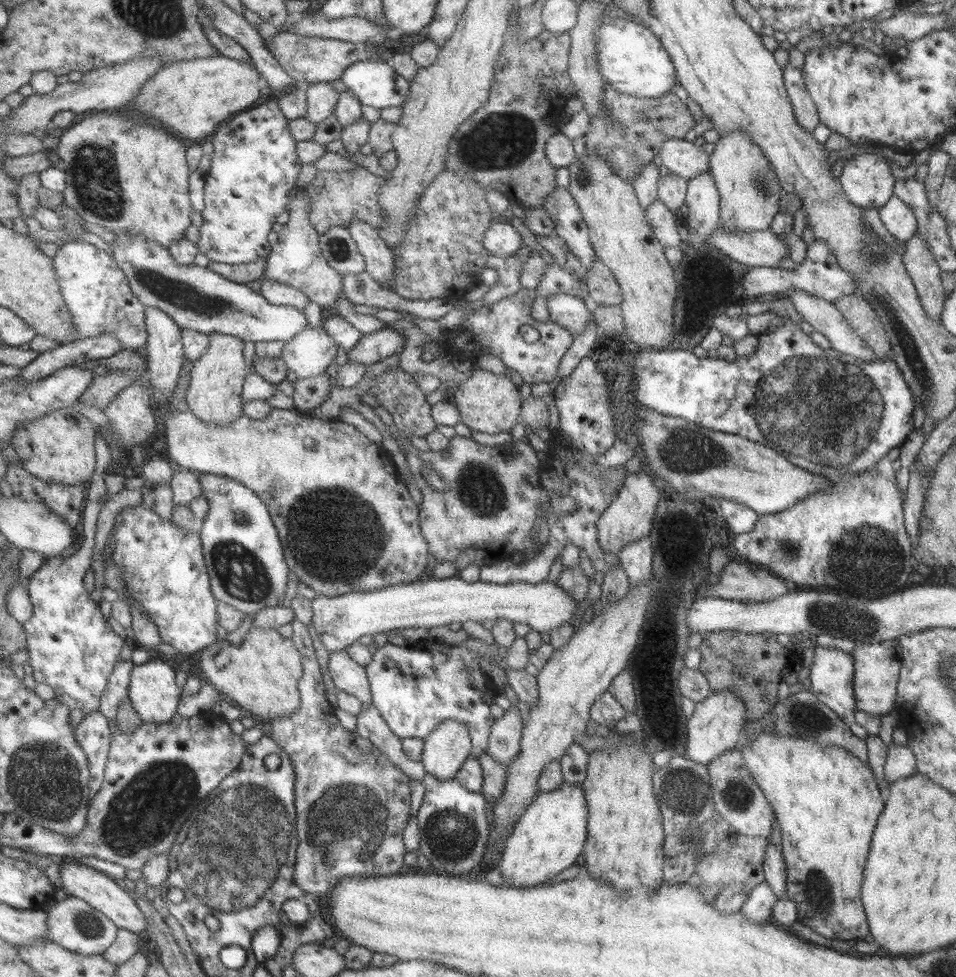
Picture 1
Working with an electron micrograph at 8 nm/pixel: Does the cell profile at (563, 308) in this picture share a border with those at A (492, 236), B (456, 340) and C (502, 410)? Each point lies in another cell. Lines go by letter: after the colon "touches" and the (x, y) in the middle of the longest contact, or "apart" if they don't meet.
A: apart
B: touches (562, 327)
C: apart

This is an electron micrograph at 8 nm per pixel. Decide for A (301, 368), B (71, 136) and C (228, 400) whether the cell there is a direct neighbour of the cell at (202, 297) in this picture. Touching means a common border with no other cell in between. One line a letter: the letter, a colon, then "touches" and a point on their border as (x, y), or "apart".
A: touches (296, 333)
B: touches (142, 236)
C: touches (227, 335)

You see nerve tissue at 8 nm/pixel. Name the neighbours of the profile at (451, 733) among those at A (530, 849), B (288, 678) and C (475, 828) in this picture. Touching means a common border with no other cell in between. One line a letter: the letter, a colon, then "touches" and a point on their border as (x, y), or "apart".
A: apart
B: apart
C: touches (437, 777)

